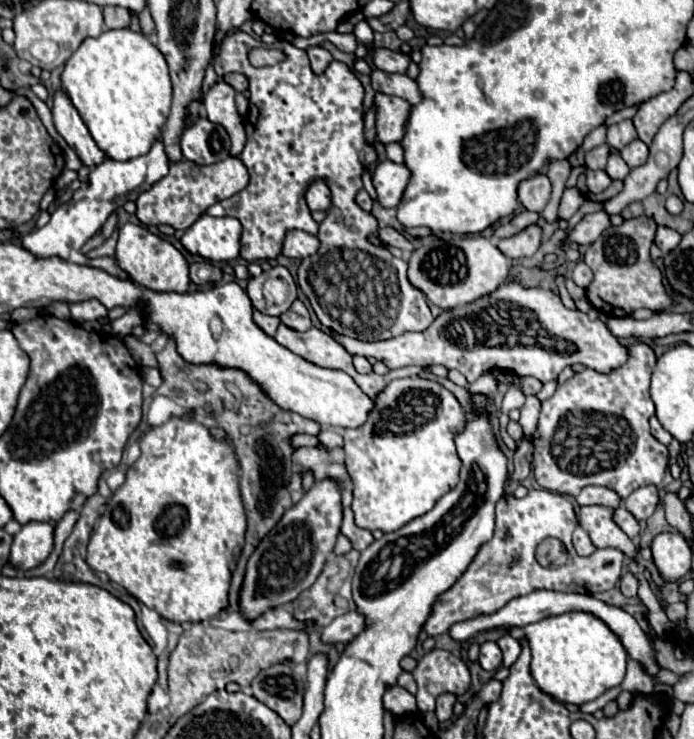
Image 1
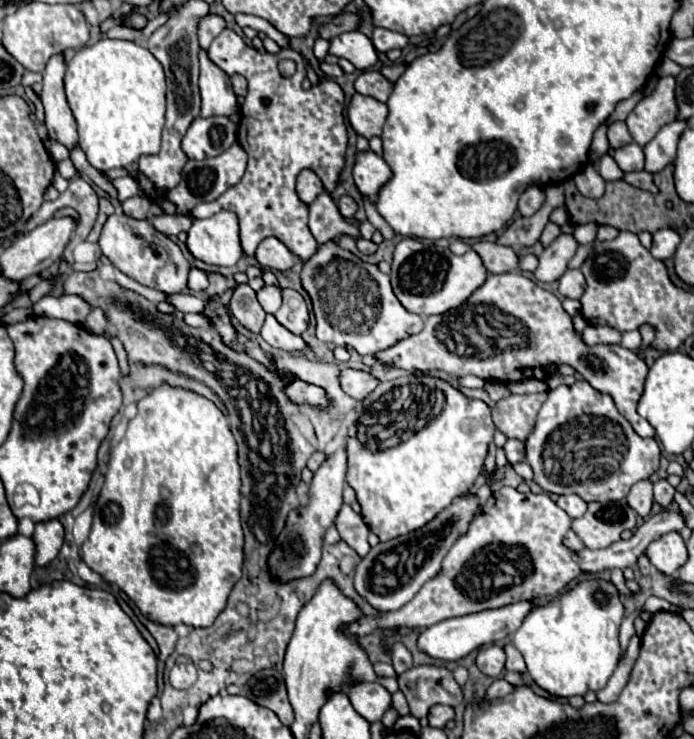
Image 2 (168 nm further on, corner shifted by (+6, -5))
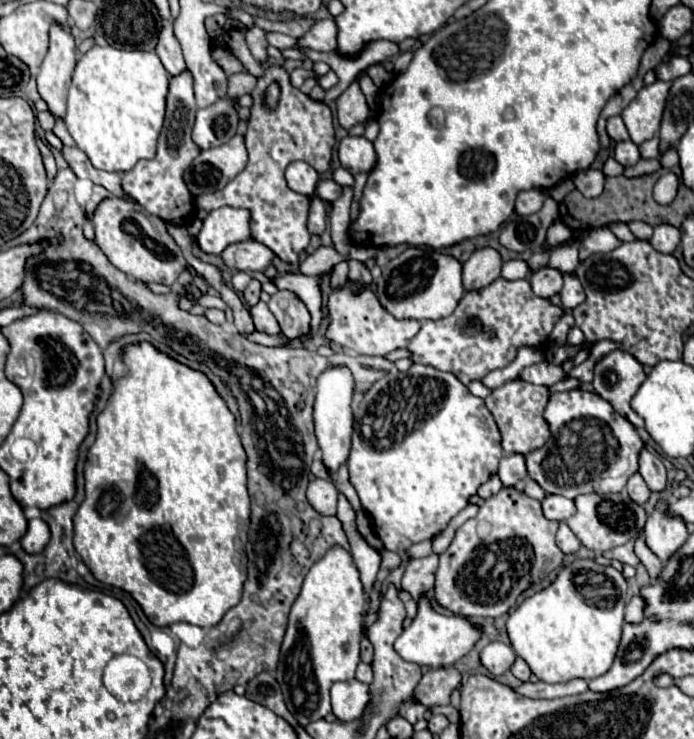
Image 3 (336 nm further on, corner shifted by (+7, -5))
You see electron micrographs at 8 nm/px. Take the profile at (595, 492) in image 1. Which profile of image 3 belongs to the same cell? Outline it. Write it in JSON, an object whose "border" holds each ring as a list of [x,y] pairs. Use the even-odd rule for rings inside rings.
{"border":[[[549,494],[541,502],[541,508],[547,520],[557,520],[557,522],[563,522],[571,518],[571,514],[575,514],[575,502],[565,496],[557,496],[557,494]]]}

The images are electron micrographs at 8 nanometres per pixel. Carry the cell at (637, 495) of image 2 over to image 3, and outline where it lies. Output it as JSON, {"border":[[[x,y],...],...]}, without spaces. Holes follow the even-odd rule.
{"border":[[[633,474],[633,476],[629,478],[629,482],[627,482],[627,494],[629,494],[629,498],[631,498],[633,502],[645,504],[647,498],[649,498],[649,494],[651,494],[651,490],[647,488],[645,480],[643,480],[639,474]]]}

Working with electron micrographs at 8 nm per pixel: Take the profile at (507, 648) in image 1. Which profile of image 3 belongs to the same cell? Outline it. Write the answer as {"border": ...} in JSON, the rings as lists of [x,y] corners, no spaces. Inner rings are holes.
{"border":[[[517,656],[517,660],[515,660],[515,664],[511,666],[511,672],[515,674],[515,678],[519,678],[519,680],[523,680],[523,682],[527,682],[529,676],[531,676],[531,668],[529,668],[527,662],[525,662],[523,658],[519,658],[519,656]]]}

